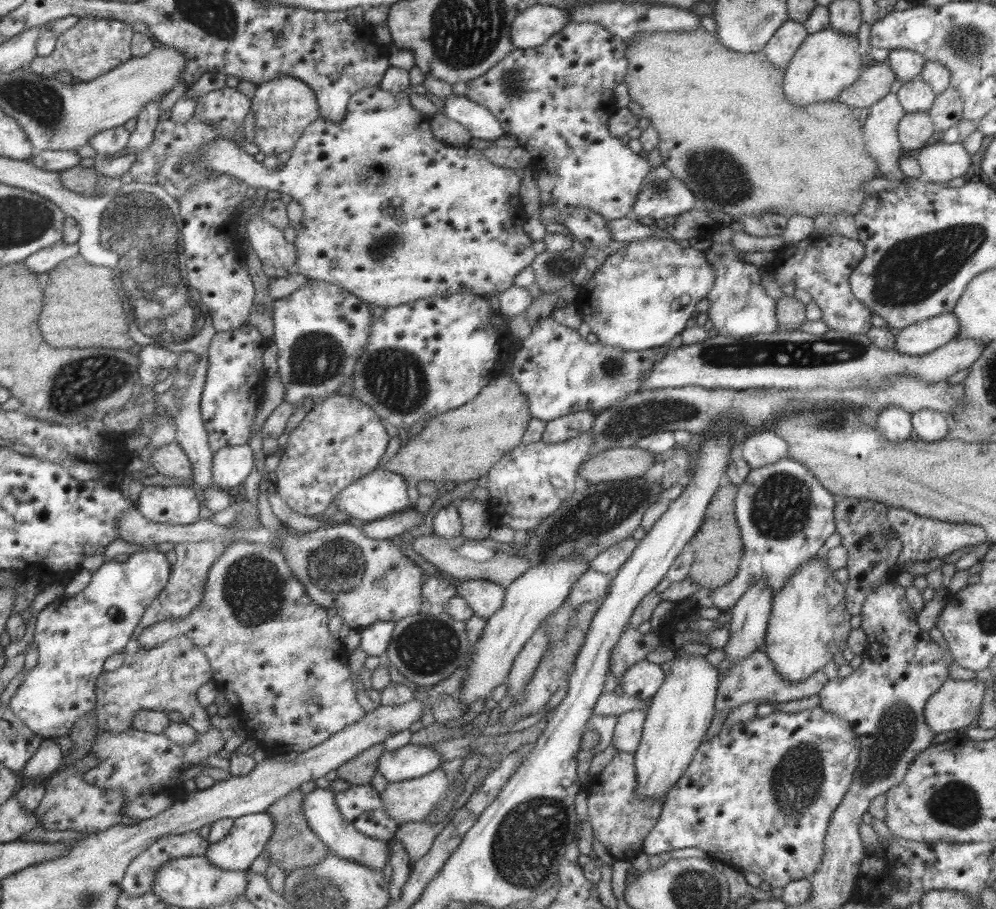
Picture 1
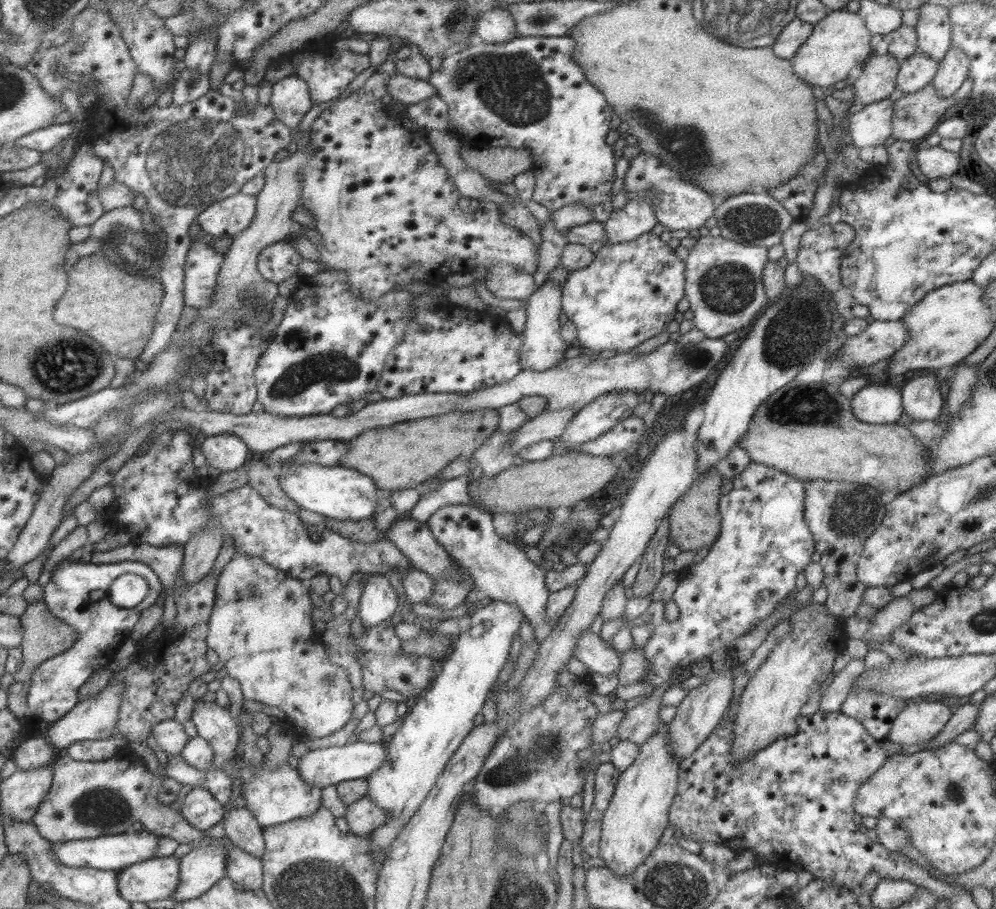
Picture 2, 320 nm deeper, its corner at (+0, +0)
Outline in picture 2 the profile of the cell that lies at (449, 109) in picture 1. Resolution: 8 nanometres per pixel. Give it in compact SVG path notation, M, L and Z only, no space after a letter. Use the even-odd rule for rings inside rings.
M401 73L387 75L384 80L386 93L405 105L415 104L436 95L436 90L426 80L405 76Z

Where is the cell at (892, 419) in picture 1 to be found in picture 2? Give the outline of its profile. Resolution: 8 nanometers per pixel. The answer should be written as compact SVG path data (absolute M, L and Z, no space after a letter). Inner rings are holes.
M870 380L851 402L853 417L867 424L895 424L902 412L900 392L891 386L879 386Z

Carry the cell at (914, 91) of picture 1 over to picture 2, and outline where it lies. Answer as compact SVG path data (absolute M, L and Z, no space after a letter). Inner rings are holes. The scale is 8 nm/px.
M913 51L899 62L896 74L896 88L903 94L911 94L925 84L931 83L936 73L936 60L929 58L924 52Z

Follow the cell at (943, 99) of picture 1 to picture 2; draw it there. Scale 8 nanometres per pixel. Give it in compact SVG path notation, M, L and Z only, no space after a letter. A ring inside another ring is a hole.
M949 47L937 62L936 73L932 78L935 92L943 99L953 98L957 88L968 77L970 58L958 48Z

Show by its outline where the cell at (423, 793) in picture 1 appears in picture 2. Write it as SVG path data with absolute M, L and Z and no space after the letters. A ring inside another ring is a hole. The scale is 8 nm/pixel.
M366 795L348 804L344 815L348 826L348 834L354 836L368 835L375 827L386 823L390 817Z

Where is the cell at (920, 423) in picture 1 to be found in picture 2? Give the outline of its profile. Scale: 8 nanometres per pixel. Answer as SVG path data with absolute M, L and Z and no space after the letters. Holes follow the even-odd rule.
M933 375L915 376L901 388L902 412L912 420L937 422L944 405L939 384Z

